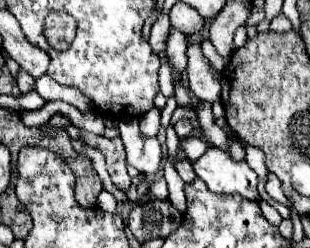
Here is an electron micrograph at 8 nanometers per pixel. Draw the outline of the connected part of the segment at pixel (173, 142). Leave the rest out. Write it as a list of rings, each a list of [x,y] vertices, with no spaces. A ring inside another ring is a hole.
[[[168,125],[166,135],[168,135],[168,139],[166,139],[166,145],[168,145],[168,159],[166,159],[166,161],[172,163],[176,151],[178,151],[178,147],[180,147],[180,139],[178,139],[178,135],[176,135],[176,131],[174,131],[172,125]]]

